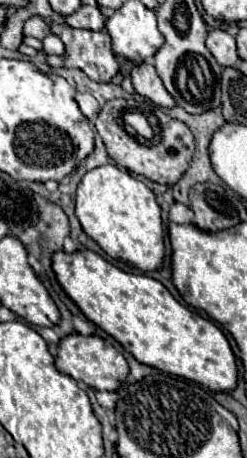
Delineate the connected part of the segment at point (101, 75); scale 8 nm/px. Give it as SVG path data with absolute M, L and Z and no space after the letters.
M52 21L50 27L52 27L52 33L58 35L66 45L66 53L62 57L48 55L50 67L76 67L76 69L82 69L92 81L98 81L98 83L108 83L120 71L116 55L110 47L110 35L106 31L72 29L72 27L66 27L66 23L58 23L58 21Z

